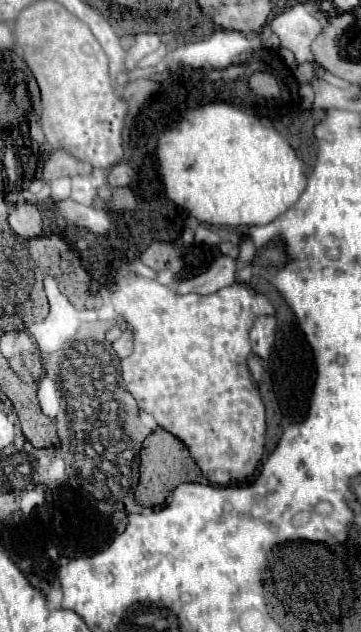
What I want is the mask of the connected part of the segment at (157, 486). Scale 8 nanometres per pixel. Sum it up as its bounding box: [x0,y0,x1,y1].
[135,427,207,507]

